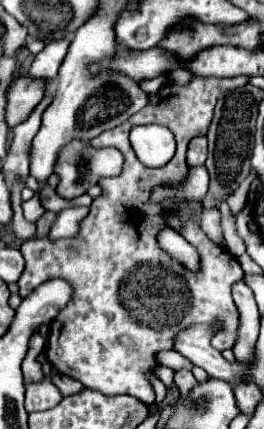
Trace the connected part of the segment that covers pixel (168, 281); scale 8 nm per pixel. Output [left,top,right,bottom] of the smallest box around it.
[17,77,247,405]

